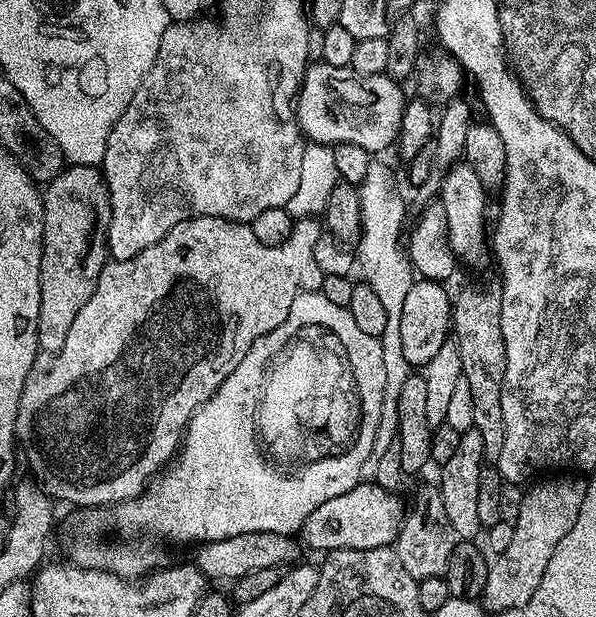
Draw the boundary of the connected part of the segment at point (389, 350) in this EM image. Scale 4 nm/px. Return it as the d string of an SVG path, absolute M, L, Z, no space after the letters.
M378 159L371 160L368 172L358 186L361 209L362 235L356 243L356 261L363 282L370 287L383 304L388 313L388 327L384 327L384 335L379 338L384 360L384 399L378 416L376 439L374 440L373 456L380 457L396 444L398 435L398 400L400 387L404 379L412 376L412 367L408 359L404 359L404 351L400 351L400 312L404 307L405 296L414 282L413 265L400 239L402 225L406 215L406 207L396 193L394 179L389 167Z

